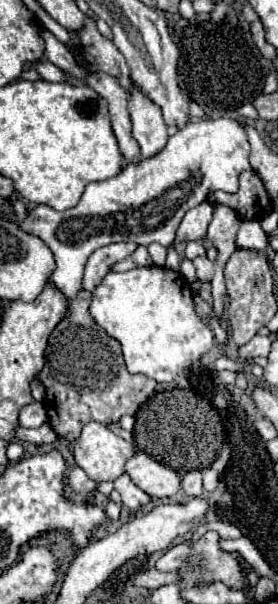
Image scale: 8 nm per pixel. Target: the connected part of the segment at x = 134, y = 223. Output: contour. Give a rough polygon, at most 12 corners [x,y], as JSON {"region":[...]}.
{"region":[[193,120],[75,208],[29,208],[69,300],[113,242],[173,244],[199,188],[237,192],[247,130]]}

